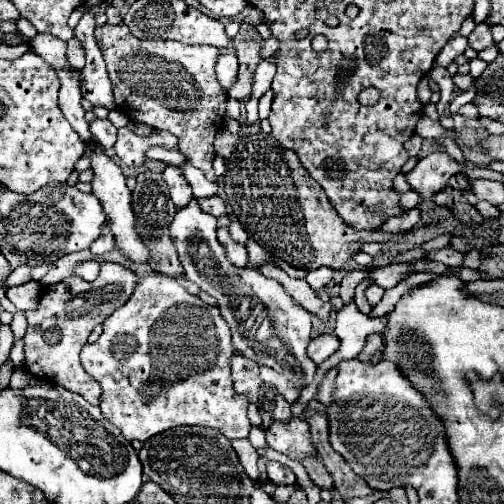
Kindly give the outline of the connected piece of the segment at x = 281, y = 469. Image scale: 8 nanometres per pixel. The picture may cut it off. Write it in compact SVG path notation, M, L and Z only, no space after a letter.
M268 462L266 464L266 474L268 478L278 484L278 486L288 486L288 484L296 484L296 476L288 466L282 466L280 462Z

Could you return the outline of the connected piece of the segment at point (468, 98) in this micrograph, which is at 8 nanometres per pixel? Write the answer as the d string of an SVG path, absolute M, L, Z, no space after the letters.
M475 87L468 90L467 92L457 95L450 103L451 114L452 115L456 114L461 106L463 106L464 104L467 104L469 102L472 102L475 95L476 95Z

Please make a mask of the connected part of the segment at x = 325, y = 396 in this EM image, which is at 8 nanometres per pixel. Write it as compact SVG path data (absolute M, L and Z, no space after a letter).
M334 366L334 368L330 368L330 370L324 374L324 378L322 378L320 386L318 386L318 400L320 400L322 404L330 404L330 402L332 402L332 394L334 394L336 376L338 376L336 366Z

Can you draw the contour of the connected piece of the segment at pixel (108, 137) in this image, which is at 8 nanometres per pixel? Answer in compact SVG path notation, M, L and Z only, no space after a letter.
M106 118L106 120L94 120L90 124L90 130L92 130L92 136L94 140L104 148L104 150L110 150L116 142L116 126Z

